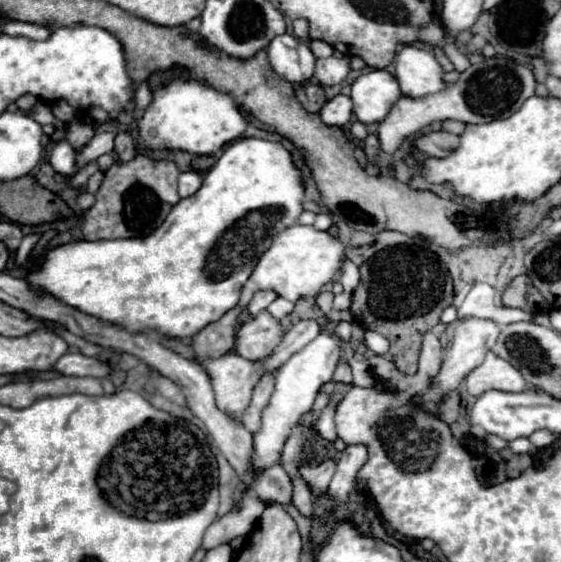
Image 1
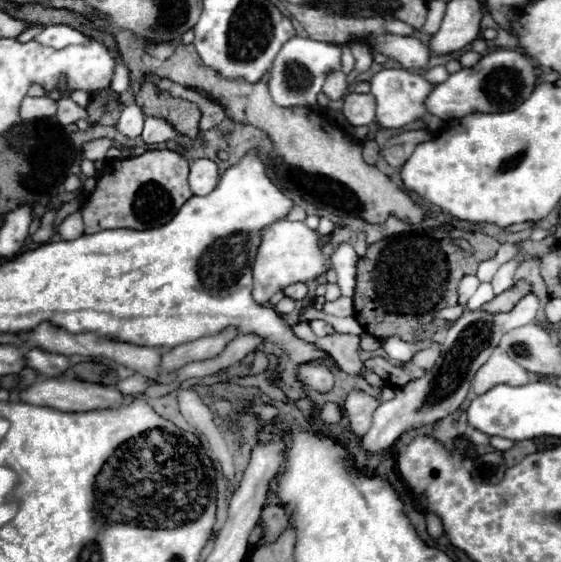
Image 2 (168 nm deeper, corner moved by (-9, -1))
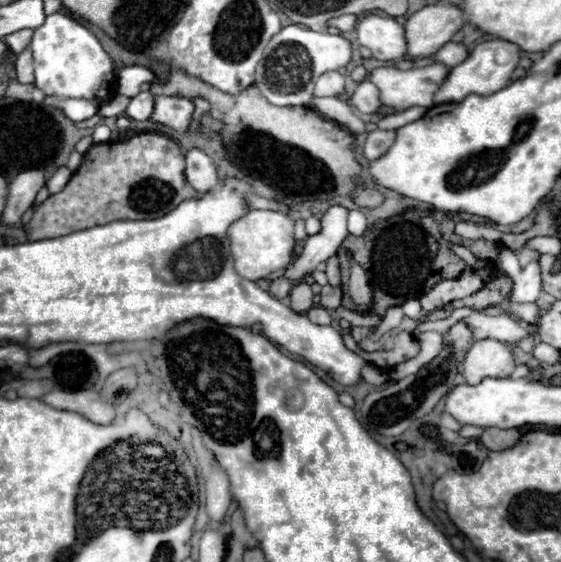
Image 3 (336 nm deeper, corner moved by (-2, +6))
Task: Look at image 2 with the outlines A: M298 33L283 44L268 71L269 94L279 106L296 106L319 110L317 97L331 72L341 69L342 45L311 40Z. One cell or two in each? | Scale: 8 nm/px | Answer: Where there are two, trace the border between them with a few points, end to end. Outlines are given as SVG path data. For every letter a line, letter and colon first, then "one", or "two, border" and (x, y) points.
A: one

